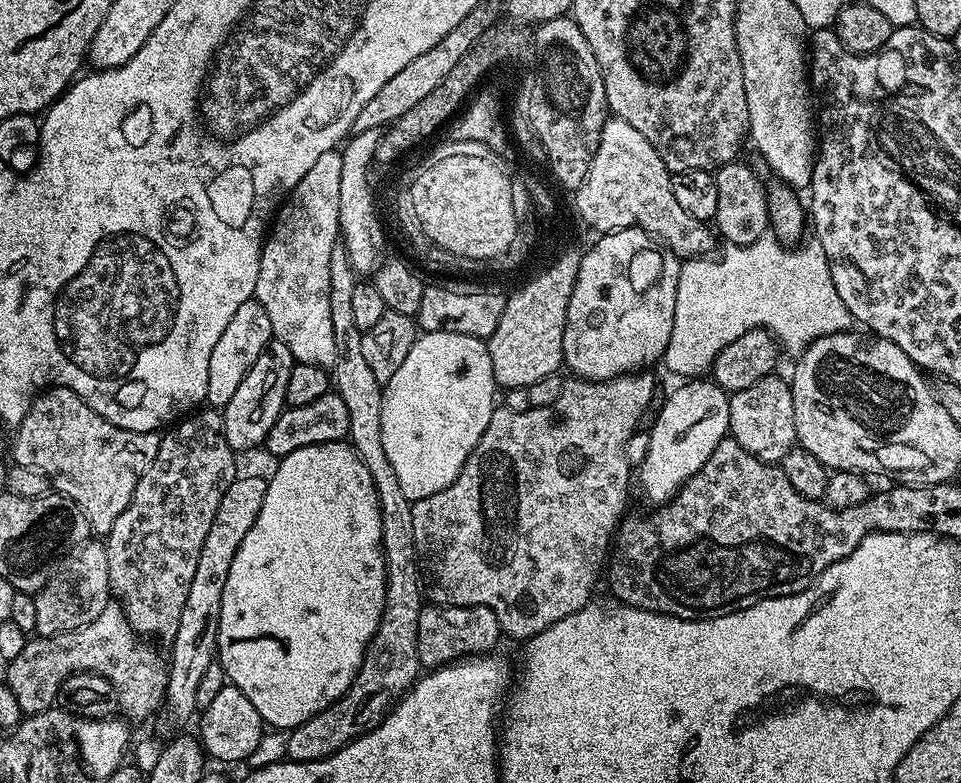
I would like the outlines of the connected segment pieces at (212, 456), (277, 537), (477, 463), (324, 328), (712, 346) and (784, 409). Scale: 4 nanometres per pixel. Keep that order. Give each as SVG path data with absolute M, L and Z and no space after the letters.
M199 409L171 428L170 432L165 431L161 435L158 454L154 454L150 470L138 478L130 506L118 514L104 544L106 558L110 562L112 594L118 598L130 626L137 637L164 642L170 642L174 634L178 634L178 618L182 618L182 606L186 606L186 593L190 591L190 582L194 579L198 554L202 554L202 542L206 542L206 533L214 523L214 514L218 514L218 506L222 506L222 494L226 494L230 482L238 475L238 456L230 442L226 442L223 415L217 409Z
M326 442L318 446L302 446L302 450L294 450L294 454L283 457L277 464L280 465L273 470L272 476L267 477L266 499L262 502L262 510L258 510L258 518L254 518L254 526L250 526L246 538L242 538L242 546L238 546L238 554L234 554L230 574L226 577L226 590L222 590L216 655L227 683L233 684L242 690L242 694L246 694L246 698L250 698L254 710L258 710L265 725L272 730L291 730L342 698L350 682L354 682L368 644L374 638L384 613L386 570L382 548L382 514L378 506L378 494L374 490L374 478L370 478L370 470L366 470L362 458L358 458L351 443Z
M641 370L641 371L639 371L639 372L634 372L634 373L631 373L631 374L629 374L629 375L627 375L627 376L616 376L616 377L615 377L615 378L614 378L614 379L612 379L612 380L581 380L581 379L579 379L579 378L568 378L568 379L565 379L565 382L564 382L564 385L563 385L563 386L562 386L562 392L561 392L561 394L559 394L559 396L558 396L558 398L557 398L557 400L556 400L556 401L555 401L555 402L554 402L554 403L553 403L553 404L552 404L552 405L550 405L550 406L548 406L548 407L532 407L532 408L531 408L531 409L530 409L530 410L526 410L526 411L525 411L525 412L519 412L519 411L518 411L518 410L510 410L510 409L509 409L509 408L506 408L506 407L503 407L503 406L497 406L497 407L496 407L496 409L495 409L495 410L493 410L493 412L492 412L492 417L491 417L491 418L490 418L490 426L486 426L486 434L482 434L482 438L481 438L481 439L480 439L480 441L479 441L479 442L478 442L478 446L474 446L474 450L473 450L473 451L472 451L472 453L471 453L471 454L470 454L470 458L466 458L466 466L462 466L462 470L461 470L461 471L460 471L460 473L459 473L459 474L458 474L458 478L454 478L454 482L453 482L453 483L452 483L452 484L451 484L451 485L450 485L450 486L446 486L446 490L438 490L438 494L430 494L430 498L422 498L422 499L421 499L421 500L417 500L417 501L415 501L415 503L413 503L413 506L412 506L412 513L413 513L413 514L414 514L414 546L415 546L415 547L416 547L416 554L417 554L417 557L418 557L418 560L419 560L419 563L420 563L420 564L421 564L421 565L422 565L422 568L423 568L423 571L424 571L424 572L425 572L425 573L426 573L426 580L427 580L427 583L428 583L428 580L429 580L429 582L430 582L430 583L432 583L432 589L430 589L430 590L429 590L429 592L428 592L428 589L427 589L427 592L426 592L426 596L427 596L427 599L428 599L428 600L429 600L429 601L431 601L431 603L433 603L433 604L449 604L449 605L450 605L450 606L490 606L490 610L494 610L494 614L498 614L498 622L499 622L499 623L500 623L500 631L501 631L501 633L503 633L503 635L504 635L504 636L505 636L505 637L508 637L508 636L513 636L513 638L514 638L514 639L516 639L516 640L520 640L520 641L519 641L519 642L527 642L527 641L529 641L529 640L531 640L531 639L532 639L532 637L533 637L533 636L537 636L537 635L538 635L538 633L539 633L539 632L541 632L541 631L542 631L542 630L546 630L546 629L547 629L547 628L549 628L549 627L550 627L550 626L554 626L554 622L558 622L558 621L559 621L559 620L561 620L561 619L562 619L562 618L566 618L566 617L567 617L567 616L569 616L569 615L570 615L570 614L574 614L574 613L575 613L575 612L577 612L577 611L578 611L578 610L582 610L582 609L583 609L583 608L585 608L585 606L587 606L587 605L588 605L588 604L589 604L589 602L590 602L590 601L591 601L591 600L592 600L592 599L593 599L593 596L592 596L592 591L594 591L594 590L595 590L595 588L596 588L596 579L598 579L598 578L599 578L599 576L600 576L600 579L601 579L601 576L602 576L602 564L601 564L601 568L600 568L600 562L601 562L601 561L602 561L602 560L603 560L603 558L604 558L604 561L605 561L605 558L606 558L606 551L607 551L607 550L608 550L608 549L609 549L609 546L610 546L610 541L611 541L611 540L612 540L612 539L613 539L613 536L614 536L614 533L615 533L615 532L616 532L616 531L617 531L617 528L618 528L618 525L619 525L619 524L620 524L620 523L621 523L621 520L622 520L622 517L623 517L623 516L624 516L624 515L625 515L625 513L624 513L624 514L623 514L623 512L624 512L624 503L626 503L626 502L627 502L627 500L628 500L628 471L630 471L630 465L629 465L629 462L628 462L628 459L627 459L627 458L626 458L626 450L627 450L627 449L628 449L628 439L629 439L629 438L631 438L631 436L632 436L632 434L633 434L633 432L635 432L635 431L637 431L637 428L638 428L638 425L639 425L639 422L640 422L640 419L641 419L641 418L642 418L642 410L646 410L646 406L647 406L647 404L649 404L649 402L650 402L650 398L651 398L651 397L652 397L652 393L653 393L653 392L655 392L655 391L657 391L657 388L658 388L658 384L656 384L656 380L655 380L655 378L654 378L654 377L652 377L652 376L651 376L651 374L650 374L650 373L651 373L651 371L648 371L648 370Z
M340 152L318 154L318 162L310 166L306 178L279 205L260 250L254 297L270 317L273 337L290 346L296 363L329 370L336 357L334 326L330 322L330 256L340 240L338 181L341 178Z
M765 234L758 238L758 242L725 243L724 249L721 247L715 253L716 260L685 259L680 265L678 298L674 302L674 330L670 334L670 342L664 351L662 364L674 375L684 376L680 378L700 378L711 369L717 354L726 346L730 346L730 342L734 342L734 338L755 328L767 328L776 337L779 347L793 354L803 352L818 338L835 332L849 331L854 321L842 298L838 296L826 254L819 240L809 240L809 244L804 244L801 248L783 248L775 235Z
M769 374L759 379L754 386L729 395L729 435L754 458L767 464L779 465L788 456L788 451L797 447L797 423L794 422L794 400L791 383Z

